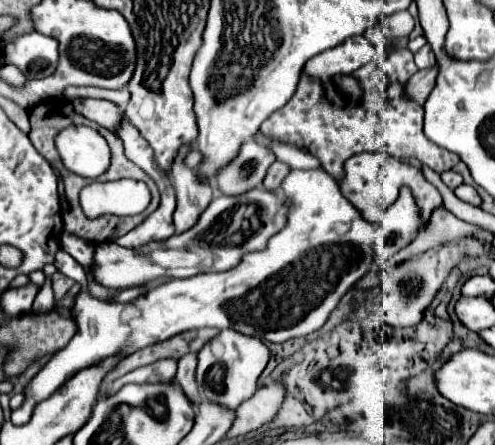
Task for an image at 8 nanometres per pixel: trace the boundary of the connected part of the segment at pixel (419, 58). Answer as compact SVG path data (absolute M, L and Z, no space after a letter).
M425 44L417 54L415 54L415 64L419 66L419 70L427 68L427 66L433 66L435 62L435 54L433 54L433 48L431 44Z

